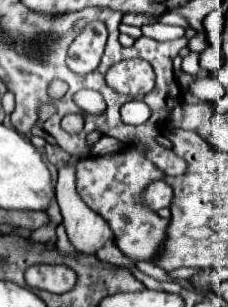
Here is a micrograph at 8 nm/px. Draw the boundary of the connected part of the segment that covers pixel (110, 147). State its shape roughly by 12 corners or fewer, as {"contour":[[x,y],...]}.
{"contour":[[103,137],[93,145],[91,153],[109,155],[123,147],[113,137]]}

